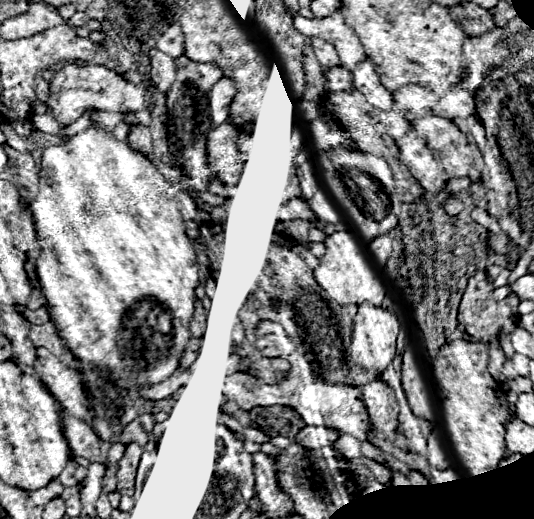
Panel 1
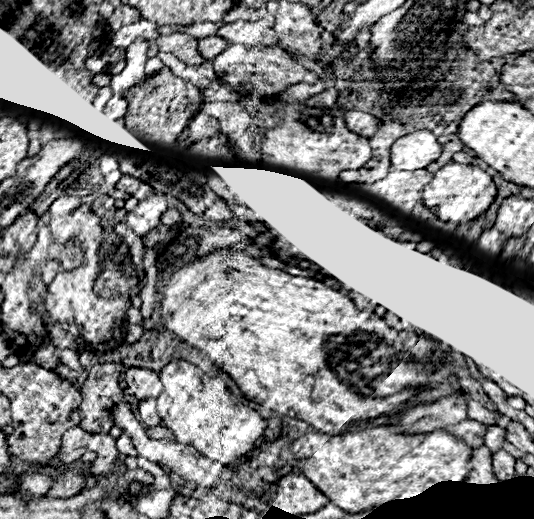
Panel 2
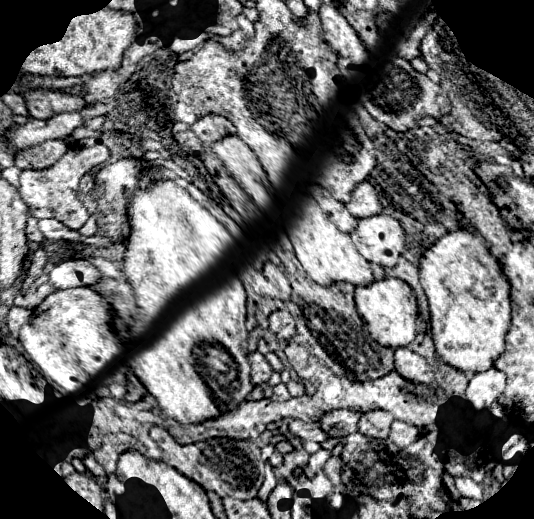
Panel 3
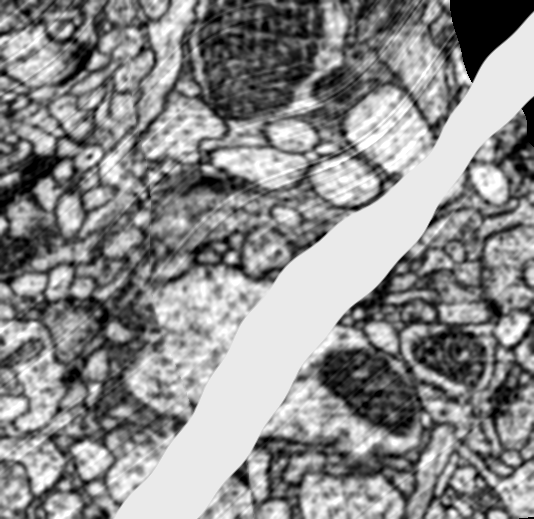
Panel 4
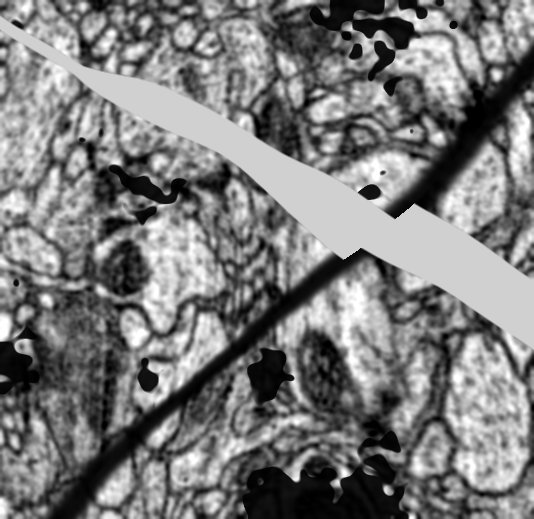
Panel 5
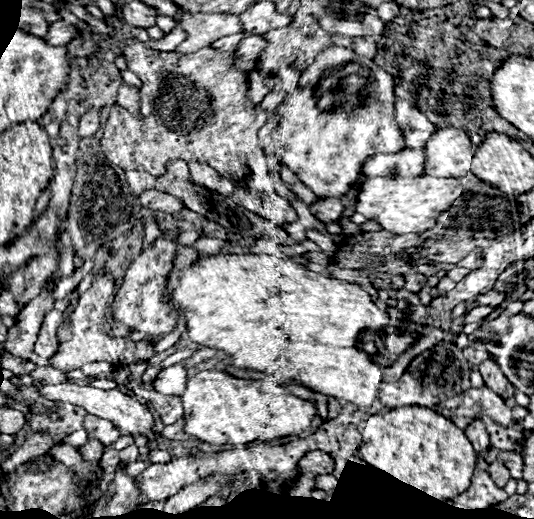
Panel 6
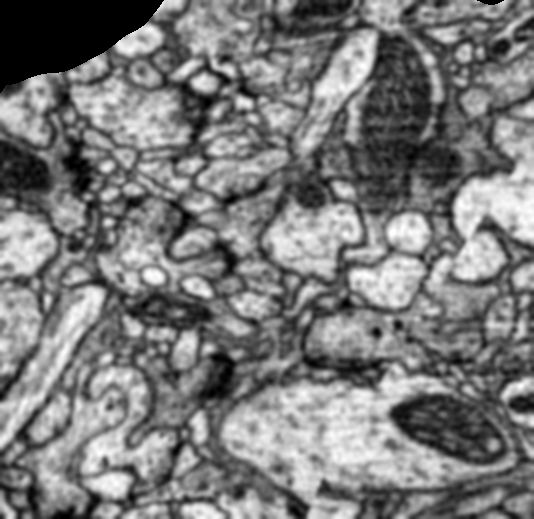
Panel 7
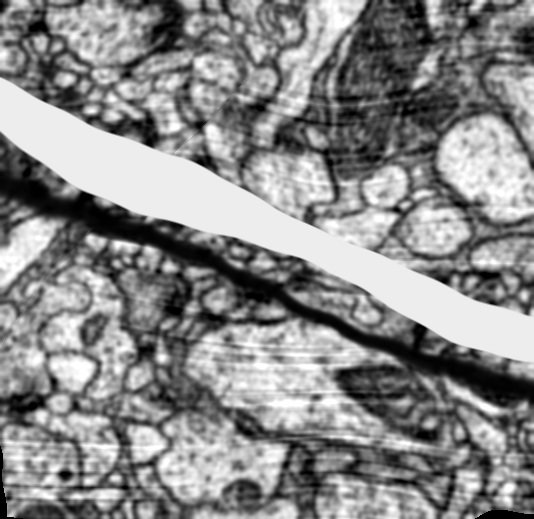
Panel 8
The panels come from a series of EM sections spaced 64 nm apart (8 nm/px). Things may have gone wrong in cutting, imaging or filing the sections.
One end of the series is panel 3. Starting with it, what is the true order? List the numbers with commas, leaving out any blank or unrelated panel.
3, 6, 1, 5, 2, 7, 8, 4

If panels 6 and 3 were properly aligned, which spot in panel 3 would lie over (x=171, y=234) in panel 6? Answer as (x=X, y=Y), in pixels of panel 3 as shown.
(x=174, y=163)

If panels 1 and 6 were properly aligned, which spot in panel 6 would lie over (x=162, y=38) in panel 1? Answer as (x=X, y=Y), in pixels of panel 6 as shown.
(x=132, y=189)

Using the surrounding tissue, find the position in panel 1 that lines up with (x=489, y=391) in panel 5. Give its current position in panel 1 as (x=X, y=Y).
(x=5, y=404)

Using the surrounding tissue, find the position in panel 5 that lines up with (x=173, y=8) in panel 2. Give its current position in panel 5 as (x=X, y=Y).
(x=63, y=98)

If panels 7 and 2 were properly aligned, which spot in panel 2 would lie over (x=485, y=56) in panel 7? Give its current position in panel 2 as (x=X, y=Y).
(x=510, y=1)

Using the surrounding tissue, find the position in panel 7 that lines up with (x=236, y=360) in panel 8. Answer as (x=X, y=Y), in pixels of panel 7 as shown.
(x=284, y=432)

